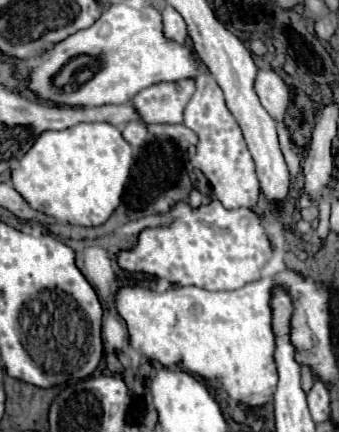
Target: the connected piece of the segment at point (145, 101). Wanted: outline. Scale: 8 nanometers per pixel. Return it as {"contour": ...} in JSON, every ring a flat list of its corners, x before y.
{"contour":[[181,79,181,83,155,83,153,87,139,91,133,105,145,123,181,123,183,109,193,91,193,79]]}

